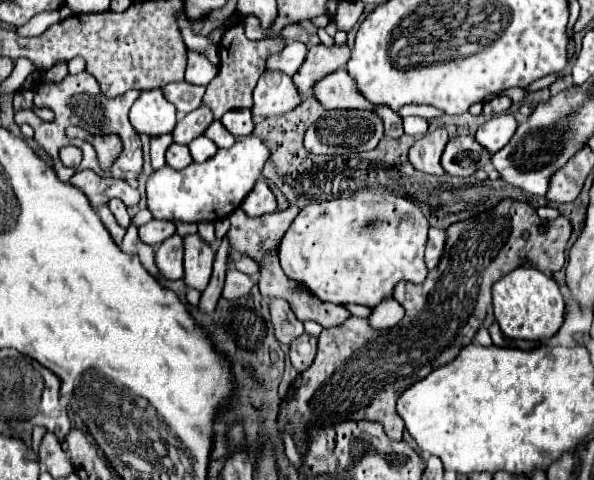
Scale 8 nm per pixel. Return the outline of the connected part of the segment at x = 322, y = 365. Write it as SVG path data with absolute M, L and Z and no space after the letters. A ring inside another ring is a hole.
M511 200L501 202L493 212L449 226L445 254L427 280L423 284L399 282L395 286L393 298L405 308L405 316L397 326L377 330L365 318L351 316L341 326L323 328L313 366L293 382L297 388L293 400L281 404L281 432L289 420L299 452L307 450L307 426L311 422L373 420L383 424L387 436L401 440L405 424L395 410L401 392L437 366L451 362L473 340L491 304L493 284L515 270L523 258L529 258L539 270L561 270L571 232L567 216L543 222L533 208L529 210L527 202ZM433 346L435 352L431 352Z

